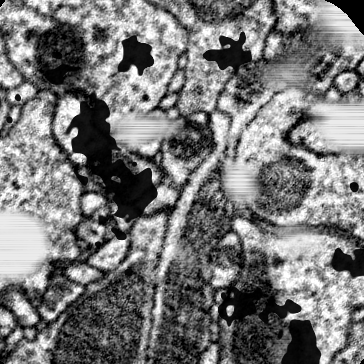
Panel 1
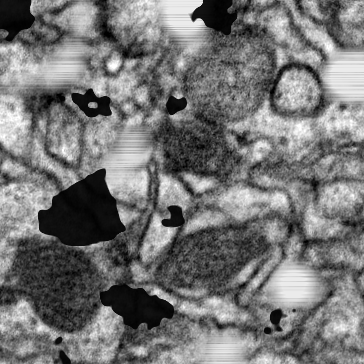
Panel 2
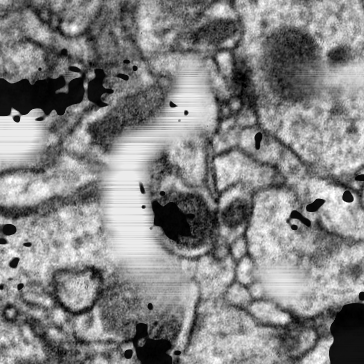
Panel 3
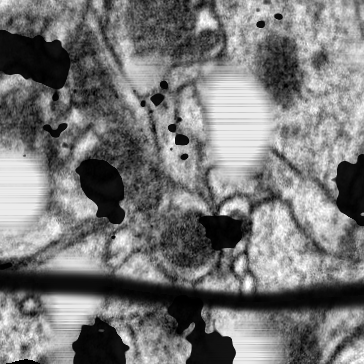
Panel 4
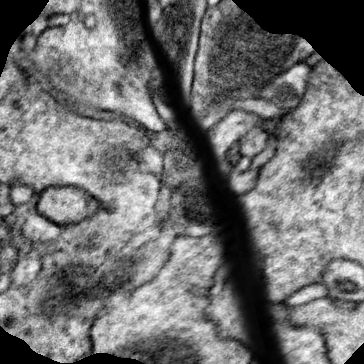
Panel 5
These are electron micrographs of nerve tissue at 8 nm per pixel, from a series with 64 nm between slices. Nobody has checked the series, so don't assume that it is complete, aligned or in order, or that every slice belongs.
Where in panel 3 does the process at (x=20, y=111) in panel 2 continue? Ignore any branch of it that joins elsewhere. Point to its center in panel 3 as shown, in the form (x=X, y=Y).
(x=340, y=210)

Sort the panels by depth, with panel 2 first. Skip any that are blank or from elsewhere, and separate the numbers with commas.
2, 3, 4, 5, 1

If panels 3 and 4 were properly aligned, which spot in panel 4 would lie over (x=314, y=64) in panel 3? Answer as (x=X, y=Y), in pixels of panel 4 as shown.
(x=298, y=67)

